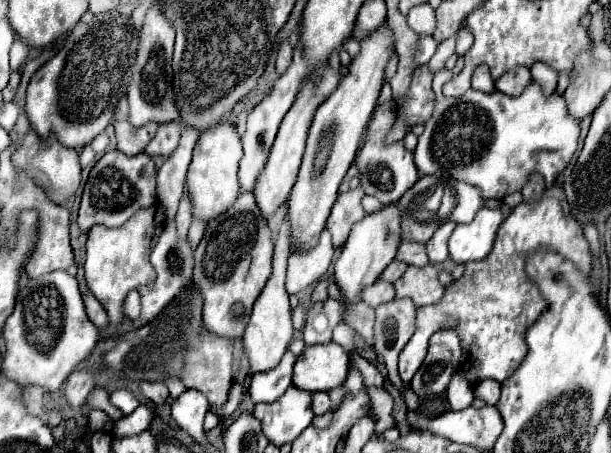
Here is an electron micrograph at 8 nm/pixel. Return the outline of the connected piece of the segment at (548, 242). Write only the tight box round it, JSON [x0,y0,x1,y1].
[400,188,592,386]

